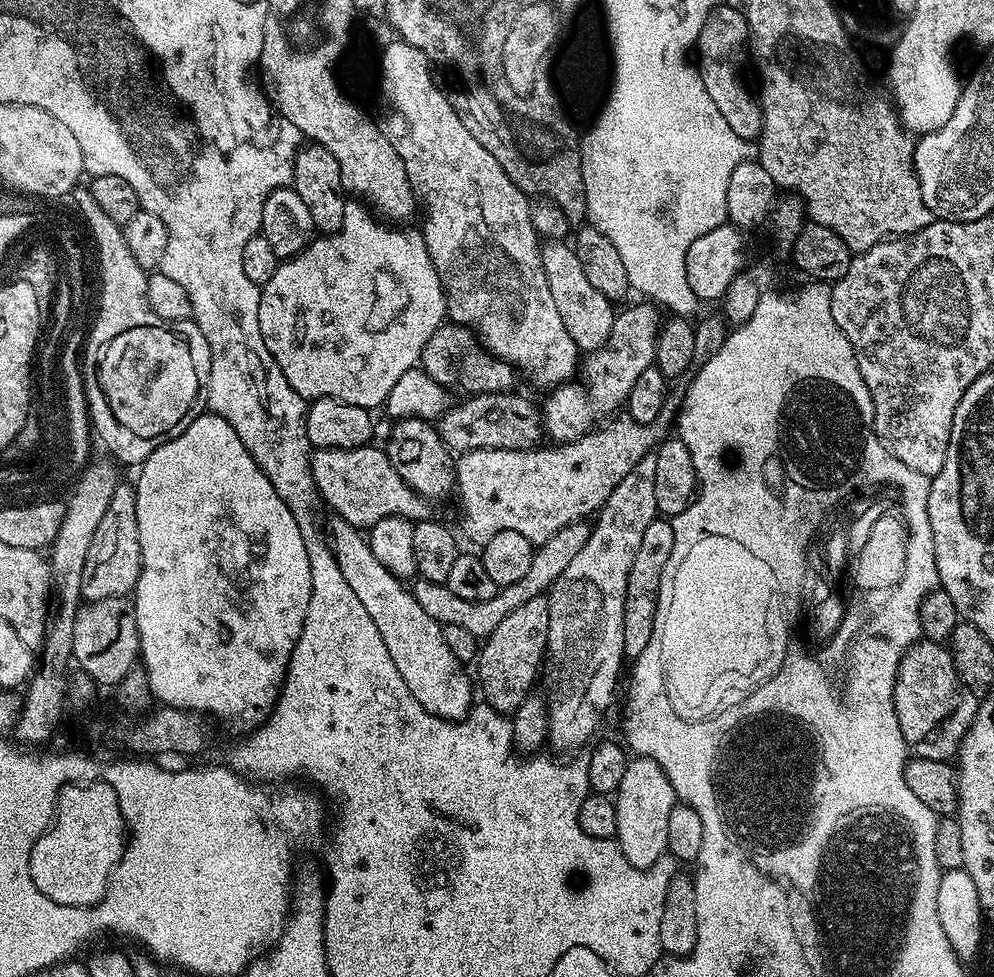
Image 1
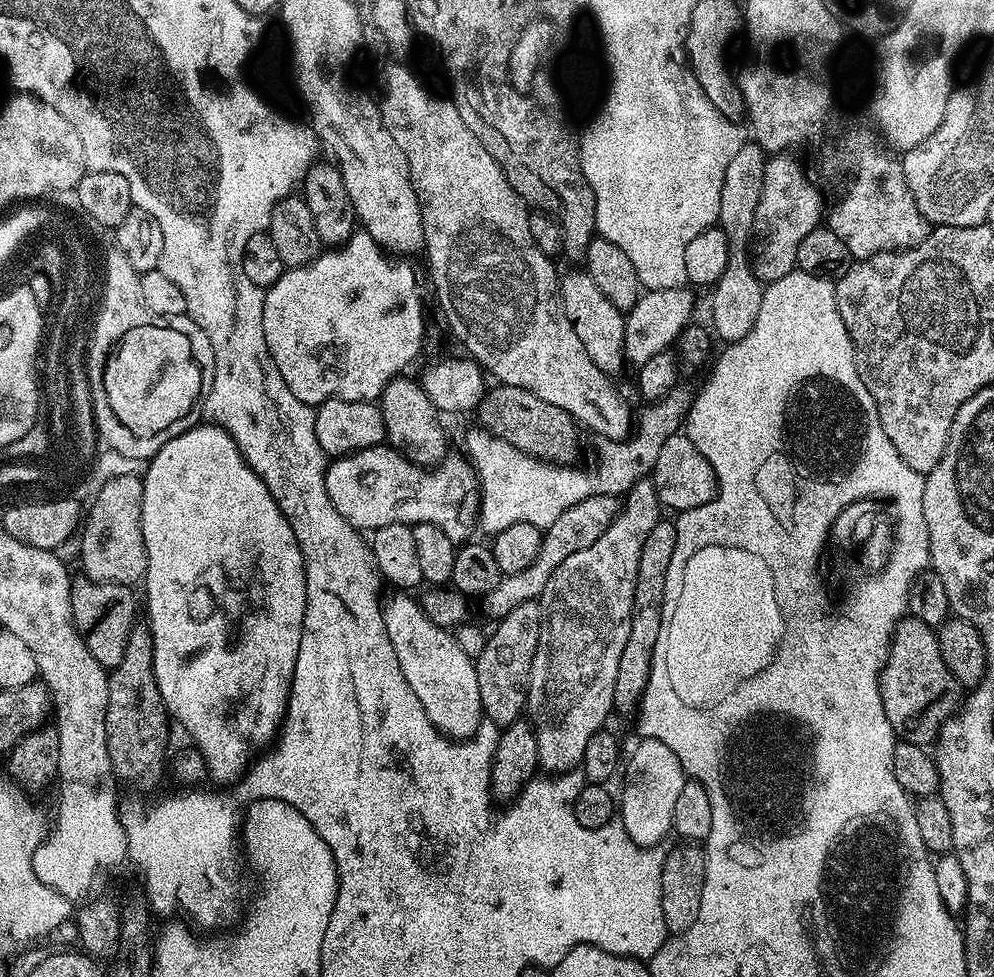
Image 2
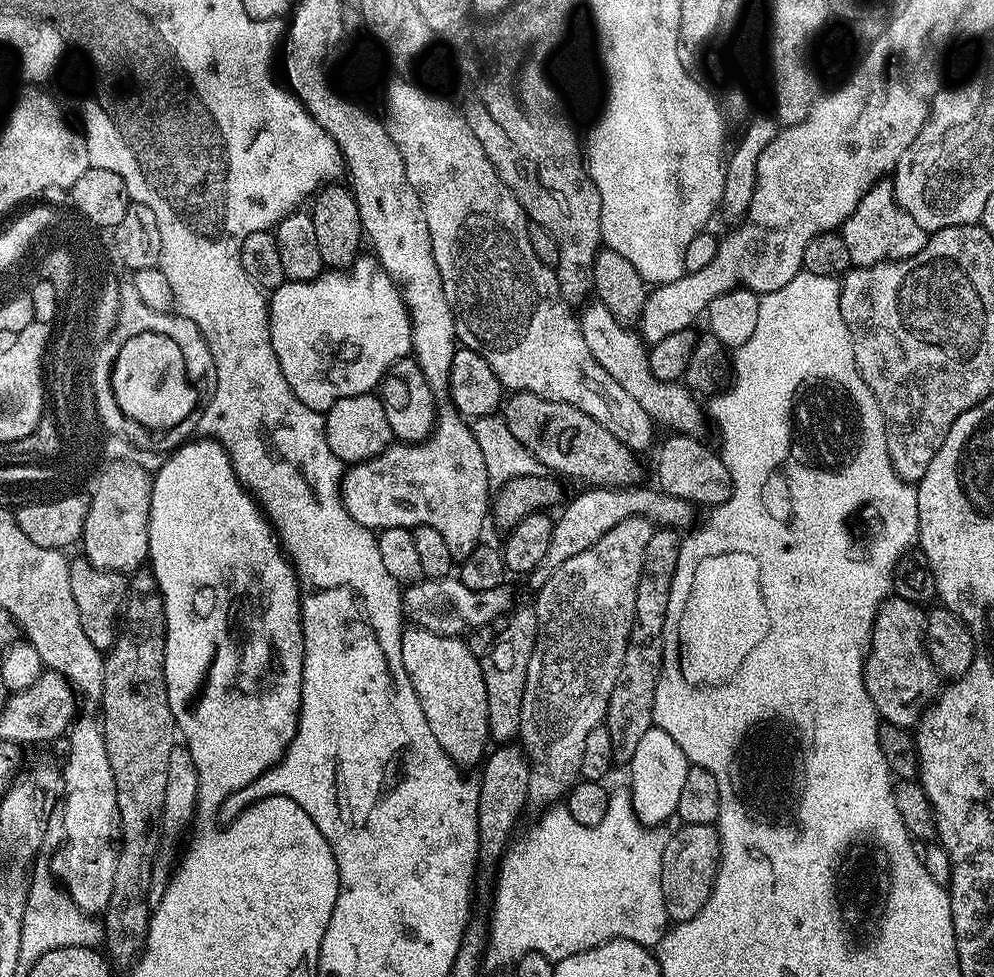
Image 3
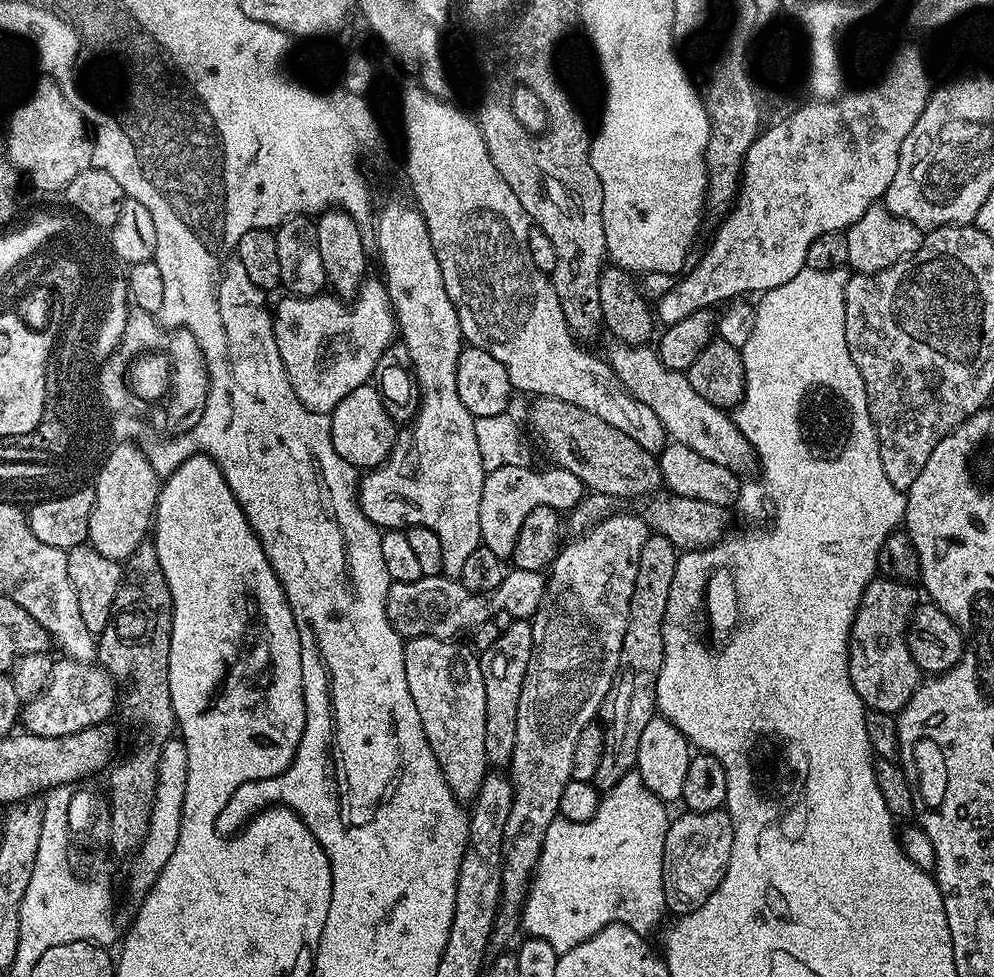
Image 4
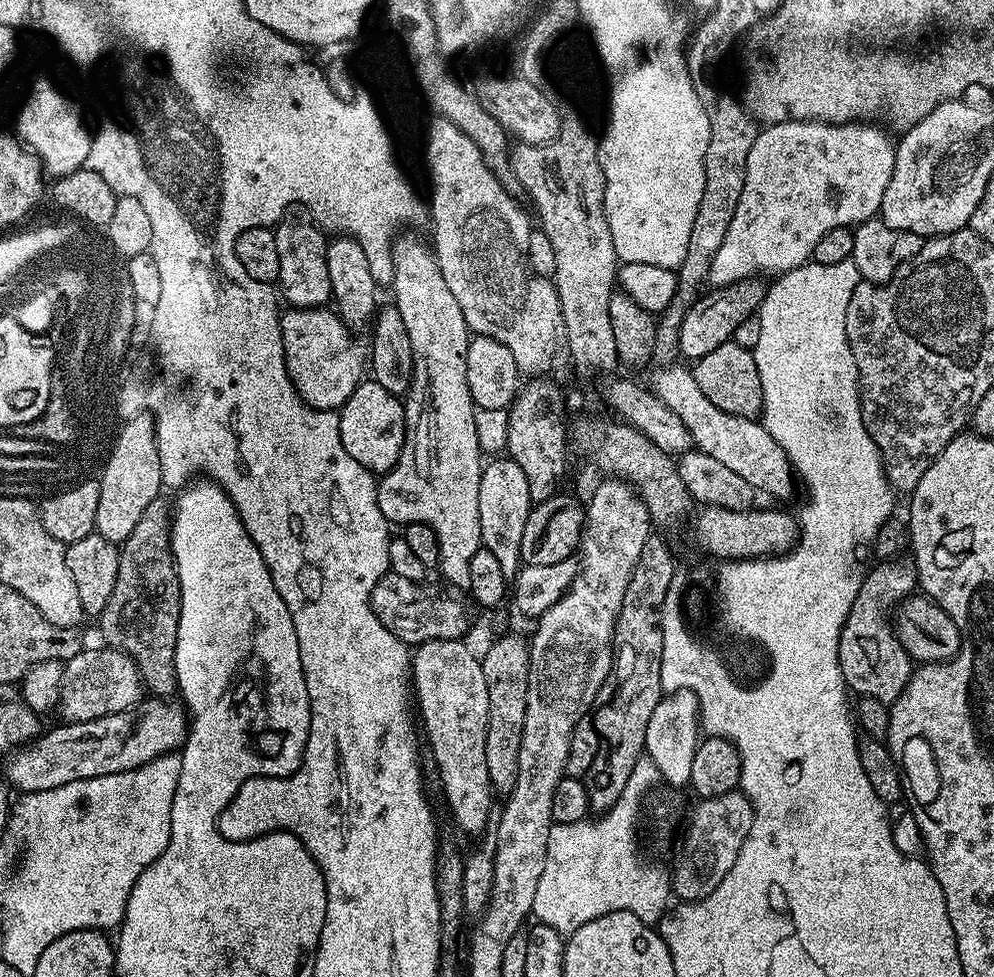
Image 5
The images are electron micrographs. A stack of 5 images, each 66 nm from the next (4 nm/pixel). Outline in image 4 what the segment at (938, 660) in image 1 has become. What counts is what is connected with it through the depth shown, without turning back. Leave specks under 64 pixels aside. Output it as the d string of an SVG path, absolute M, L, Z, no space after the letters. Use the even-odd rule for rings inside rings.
M877 578L870 581L860 600L860 608L856 612L856 622L852 625L852 635L848 642L848 669L850 682L858 698L862 698L865 709L898 714L922 683L922 673L914 662L908 645L908 625L918 607L916 592L912 587L911 583L901 582L899 579Z

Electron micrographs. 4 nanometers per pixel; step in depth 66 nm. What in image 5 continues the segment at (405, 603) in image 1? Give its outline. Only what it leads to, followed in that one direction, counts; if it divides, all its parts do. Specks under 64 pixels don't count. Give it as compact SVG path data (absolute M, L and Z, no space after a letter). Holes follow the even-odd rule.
M463 639L431 640L419 645L410 656L410 684L414 689L415 703L416 700L420 703L418 720L424 723L424 732L428 735L428 748L432 751L436 772L444 787L444 800L462 831L480 834L489 827L488 814L494 799L490 770L486 770L486 726L490 714L490 694L486 690L486 674L482 674L481 657L477 653L475 656L464 643Z

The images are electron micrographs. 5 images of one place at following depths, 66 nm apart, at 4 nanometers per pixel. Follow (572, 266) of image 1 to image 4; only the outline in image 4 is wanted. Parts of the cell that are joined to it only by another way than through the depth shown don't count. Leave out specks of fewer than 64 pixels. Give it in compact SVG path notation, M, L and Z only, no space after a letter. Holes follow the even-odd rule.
M609 343L606 359L609 366L618 374L621 384L638 402L646 402L662 422L665 433L675 443L690 446L694 454L718 462L731 472L744 474L748 467L753 467L754 453L747 438L738 430L735 419L725 409L714 406L690 386L687 375L675 372L660 361L657 349L652 346L635 344Z

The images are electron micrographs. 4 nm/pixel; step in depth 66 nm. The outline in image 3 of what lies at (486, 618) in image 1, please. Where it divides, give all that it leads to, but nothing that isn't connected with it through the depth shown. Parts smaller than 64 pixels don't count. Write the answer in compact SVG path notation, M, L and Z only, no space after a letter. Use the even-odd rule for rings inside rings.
M588 486L580 490L584 492L578 493L561 510L560 517L556 516L552 521L552 533L545 558L540 566L531 572L528 580L533 587L539 588L545 584L548 580L548 573L553 568L562 566L562 562L570 562L570 558L574 558L574 554L582 554L582 550L594 546L594 542L598 542L598 538L602 538L602 534L614 530L614 526L618 526L618 522L626 522L626 518L643 516L657 529L688 530L697 523L697 509L689 500L674 498L655 487L652 487L653 489L640 487L597 488Z

